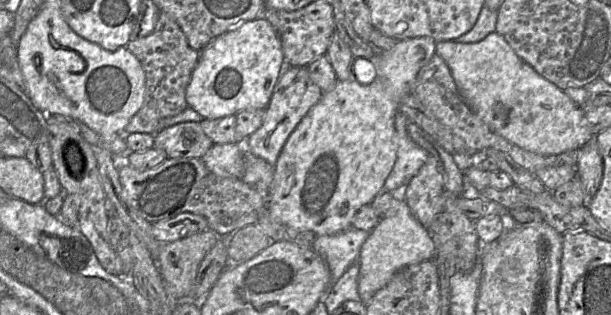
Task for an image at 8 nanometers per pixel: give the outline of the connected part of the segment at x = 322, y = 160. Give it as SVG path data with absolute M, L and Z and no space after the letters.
M428 36L398 40L393 48L380 54L375 54L371 59L375 66L376 75L370 84L360 84L353 74L353 68L350 68L350 78L348 80L337 81L332 89L323 93L321 100L309 110L290 134L274 165L273 180L267 195L267 209L272 220L297 231L313 232L317 237L335 235L353 227L352 220L356 212L362 206L371 204L373 199L384 190L385 181L390 175L397 157L395 118L399 111L398 105L402 97L411 92L412 84L419 71L436 54L436 43L433 38Z

